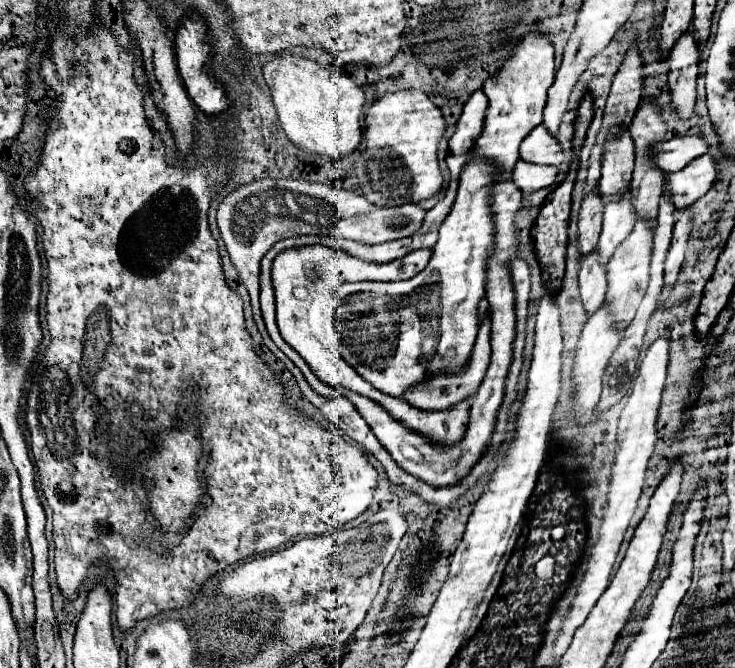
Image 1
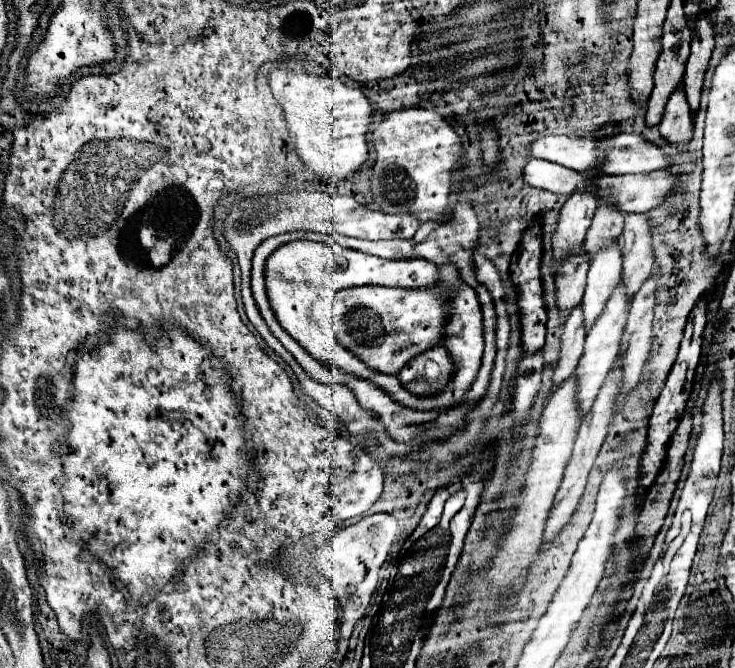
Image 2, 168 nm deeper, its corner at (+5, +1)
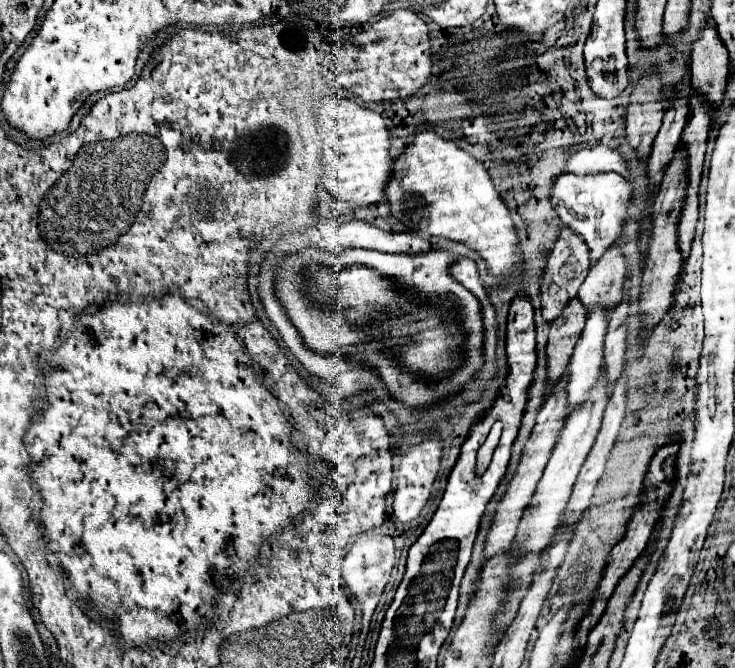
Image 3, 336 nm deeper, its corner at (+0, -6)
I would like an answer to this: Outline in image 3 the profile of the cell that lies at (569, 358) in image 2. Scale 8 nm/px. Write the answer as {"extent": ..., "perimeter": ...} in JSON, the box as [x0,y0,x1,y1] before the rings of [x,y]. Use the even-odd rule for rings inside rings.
{"extent":[483,376,565,562],"perimeter":[[[563,376],[555,388],[553,388],[553,394],[549,394],[549,398],[545,400],[543,408],[539,410],[539,416],[537,416],[537,424],[533,428],[533,434],[529,436],[529,442],[525,444],[523,448],[523,454],[521,454],[521,460],[519,460],[519,466],[517,466],[517,472],[515,476],[511,478],[509,486],[507,486],[507,492],[505,496],[501,498],[499,506],[495,508],[495,516],[493,516],[493,522],[491,522],[491,530],[487,534],[487,540],[485,540],[485,550],[483,550],[483,562],[495,558],[495,556],[501,556],[505,552],[509,552],[511,544],[513,544],[513,538],[515,538],[515,532],[517,532],[517,526],[519,526],[519,520],[523,516],[523,510],[529,506],[531,502],[531,496],[537,488],[537,482],[545,470],[545,464],[549,462],[549,456],[551,456],[551,450],[557,442],[557,436],[561,434],[561,428],[563,428],[563,416],[565,416],[565,378]]]}

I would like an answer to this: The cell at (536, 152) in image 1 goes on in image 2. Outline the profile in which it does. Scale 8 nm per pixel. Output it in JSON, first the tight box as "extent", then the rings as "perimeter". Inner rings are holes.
{"extent":[530,133,668,175],"perimeter":[[[620,133],[610,141],[596,141],[594,135],[588,137],[568,137],[568,135],[546,135],[538,137],[530,145],[530,155],[536,159],[546,159],[574,171],[588,171],[592,167],[602,167],[608,175],[634,175],[634,173],[652,173],[656,169],[668,167],[668,157],[662,147],[646,141],[640,135]]]}

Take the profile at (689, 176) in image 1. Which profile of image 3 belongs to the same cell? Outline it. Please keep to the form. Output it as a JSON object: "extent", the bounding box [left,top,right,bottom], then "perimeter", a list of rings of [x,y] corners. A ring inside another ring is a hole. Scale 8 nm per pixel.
{"extent":[551,172,631,266],"perimeter":[[[597,172],[587,176],[563,174],[553,184],[551,202],[563,224],[573,228],[589,246],[589,258],[593,266],[603,256],[605,248],[609,248],[621,232],[625,212],[631,202],[631,182],[615,172]]]}

